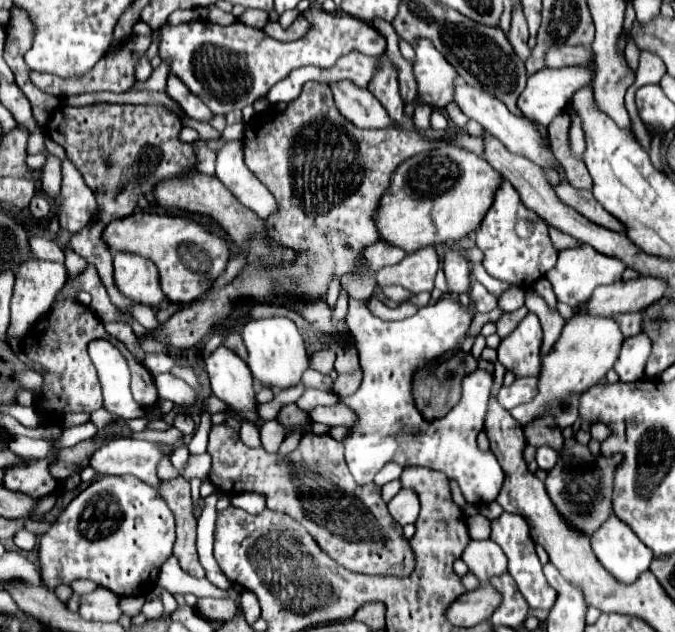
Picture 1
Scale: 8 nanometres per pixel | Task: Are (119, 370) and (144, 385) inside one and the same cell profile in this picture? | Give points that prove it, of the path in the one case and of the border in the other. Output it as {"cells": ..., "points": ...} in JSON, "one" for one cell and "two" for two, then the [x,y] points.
{"cells":"two","points":[[113,344],[121,351],[129,364],[133,399],[136,399],[142,406],[146,406],[146,408],[151,410]]}

